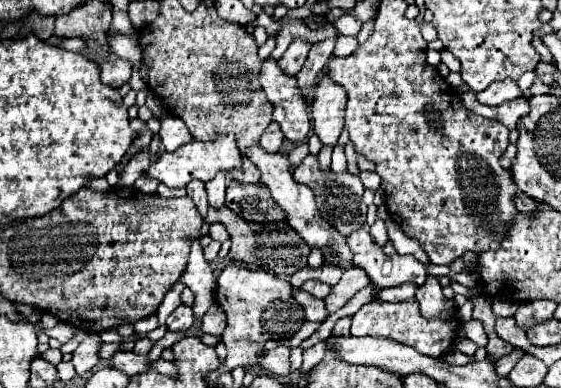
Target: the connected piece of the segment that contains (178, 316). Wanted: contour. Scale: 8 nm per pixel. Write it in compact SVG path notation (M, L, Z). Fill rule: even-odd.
M181 304L167 318L169 330L187 330L187 328L191 328L191 324L193 324L193 310L191 310L191 306L185 306L185 304Z

